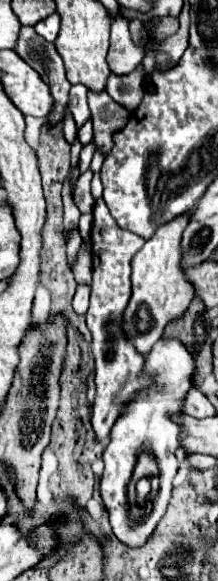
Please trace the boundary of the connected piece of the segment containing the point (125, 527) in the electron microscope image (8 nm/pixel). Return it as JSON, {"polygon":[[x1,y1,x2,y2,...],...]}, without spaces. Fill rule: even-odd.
{"polygon":[[161,337,153,349,145,355,145,365,143,365,143,375,151,379,151,385,145,389,139,389,133,399,125,405,125,413,119,415,115,421,109,443,103,451,103,461,105,461,105,471,101,477,101,497,103,503,109,511,109,521,113,527,113,533,127,545,131,547,141,547,147,537,153,533,155,525,159,519,165,515,171,493,173,493,173,477,177,473,177,457,175,451,181,447,181,433,183,425,173,419,173,415,185,415,183,405,187,391,193,389,193,375,195,375,195,355,187,349,187,345,175,337,167,339],[141,451,151,453,157,459,159,465,159,493,153,501,153,509,149,515,145,515,141,521,129,519,129,503,127,503,127,485,129,477,133,473,133,467,137,463,137,455]]}

